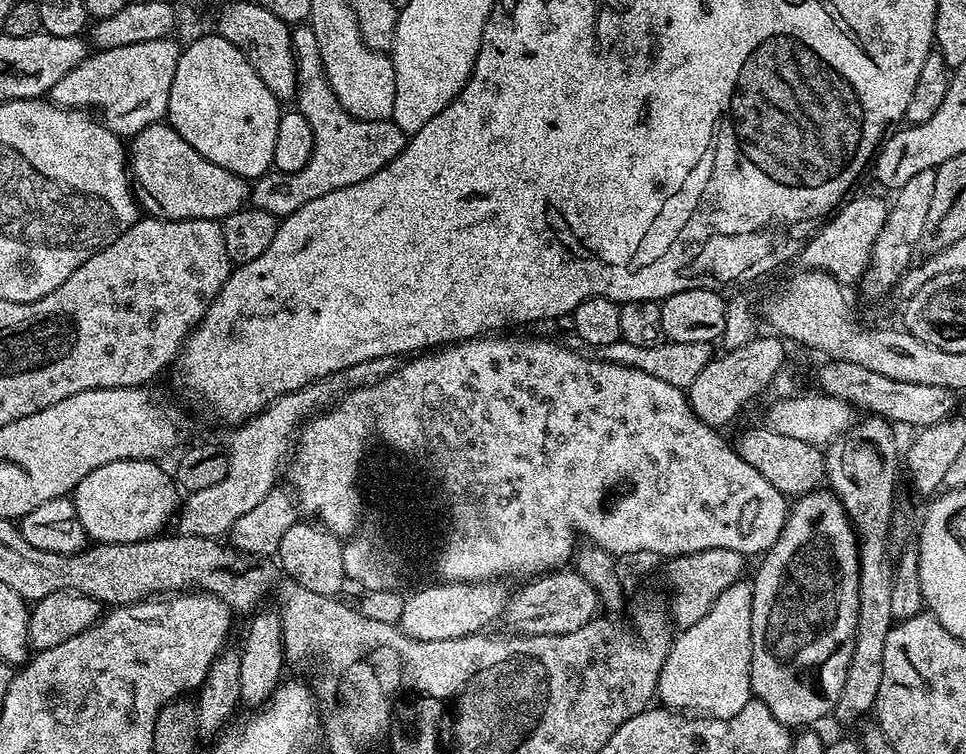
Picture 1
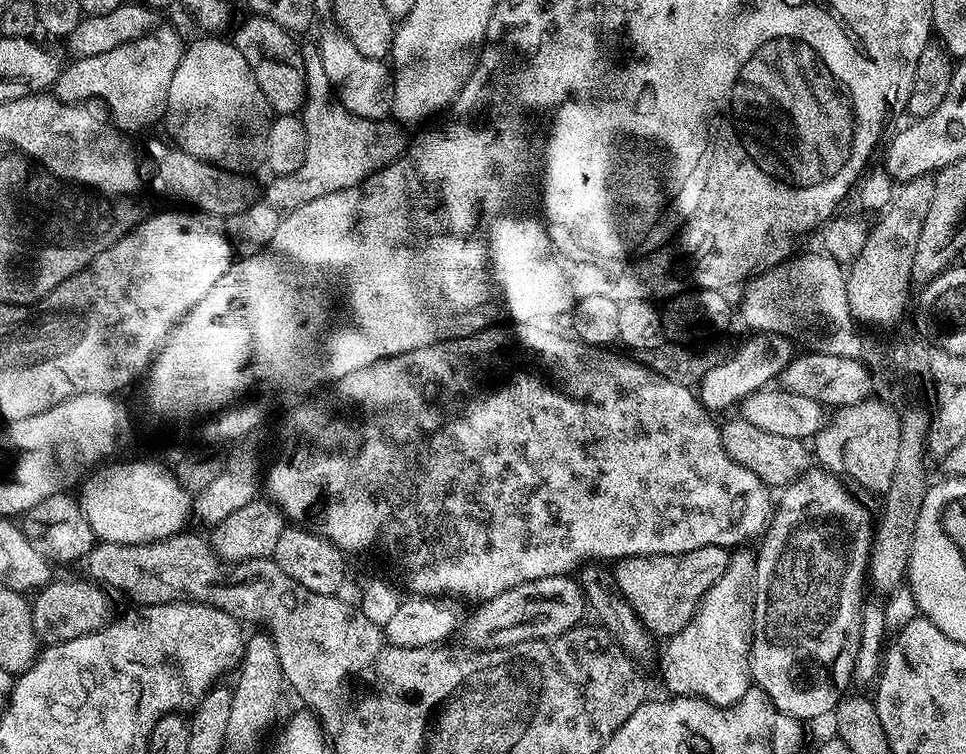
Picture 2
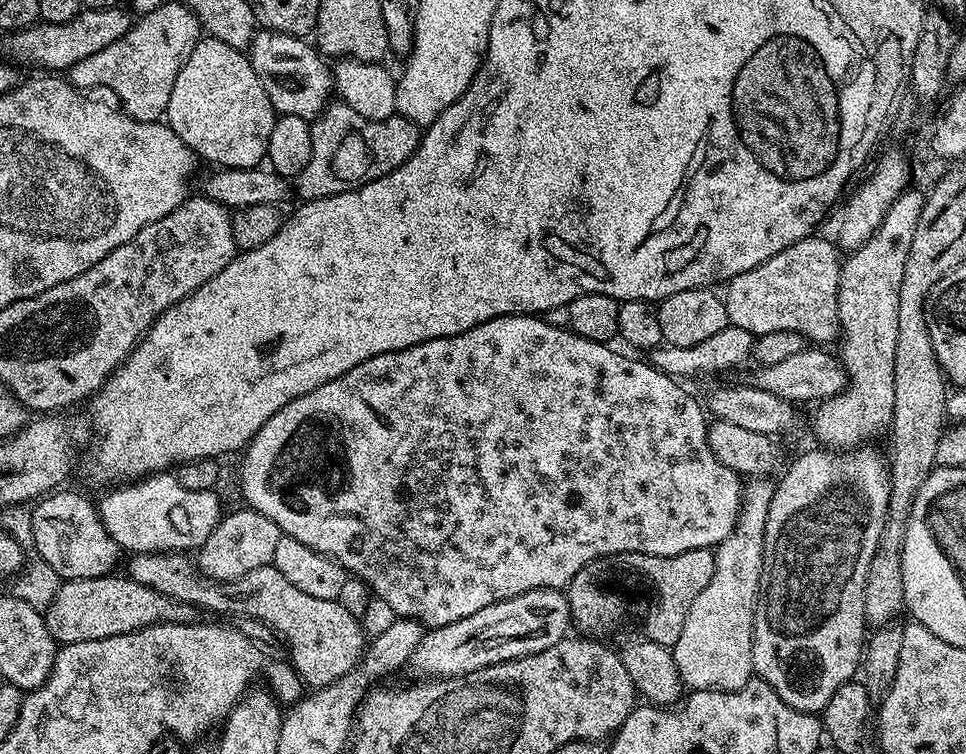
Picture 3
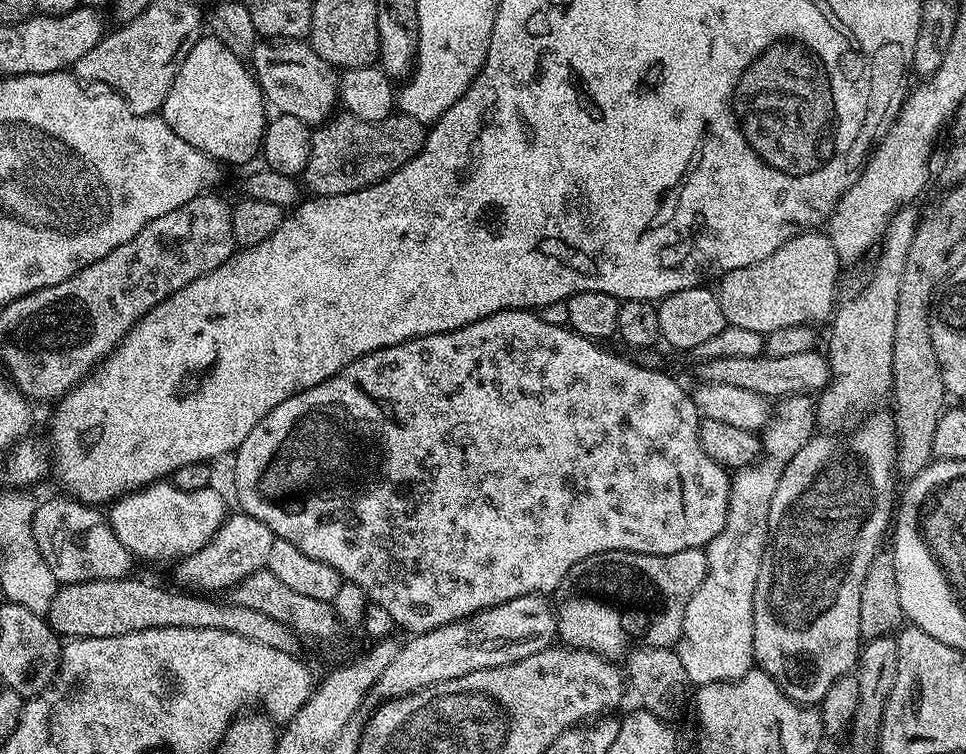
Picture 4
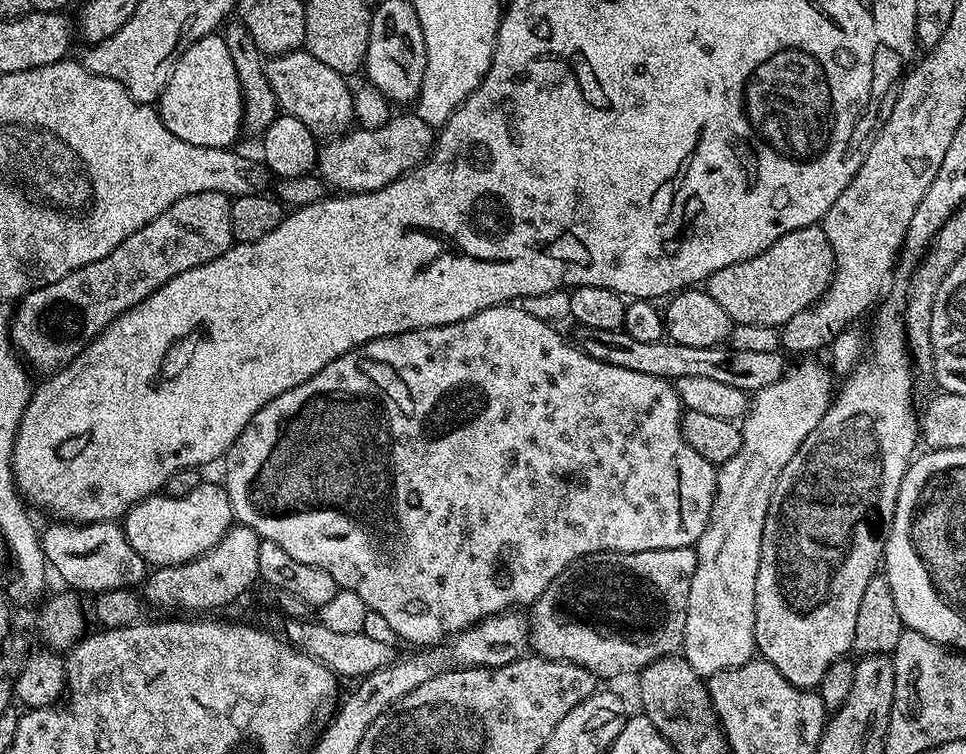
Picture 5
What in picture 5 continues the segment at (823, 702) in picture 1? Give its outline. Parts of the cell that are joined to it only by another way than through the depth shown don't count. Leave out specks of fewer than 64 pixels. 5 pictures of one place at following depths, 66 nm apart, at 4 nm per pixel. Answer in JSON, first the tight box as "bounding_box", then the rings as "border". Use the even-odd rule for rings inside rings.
{"bounding_box":[754,291,920,690],"border":[[[903,291],[896,292],[893,296],[885,295],[879,301],[876,312],[876,325],[870,332],[870,356],[872,364],[861,362],[843,377],[844,385],[839,385],[838,391],[833,395],[832,403],[828,405],[826,414],[814,430],[810,430],[810,438],[798,446],[794,458],[786,462],[786,470],[778,478],[774,486],[774,494],[770,498],[770,510],[766,514],[766,526],[762,534],[762,554],[758,562],[758,578],[754,582],[754,606],[756,607],[756,621],[754,622],[754,638],[756,639],[756,652],[763,659],[772,663],[774,670],[799,688],[809,690],[819,689],[823,674],[830,666],[839,660],[845,659],[853,651],[854,625],[858,619],[858,605],[862,603],[862,593],[866,591],[870,578],[877,575],[884,559],[884,542],[888,538],[888,530],[892,526],[894,510],[898,502],[898,490],[902,486],[902,478],[906,474],[909,464],[914,459],[918,448],[920,426],[918,423],[918,408],[912,405],[912,372],[914,365],[908,354],[908,343],[904,333],[904,298]]]}

